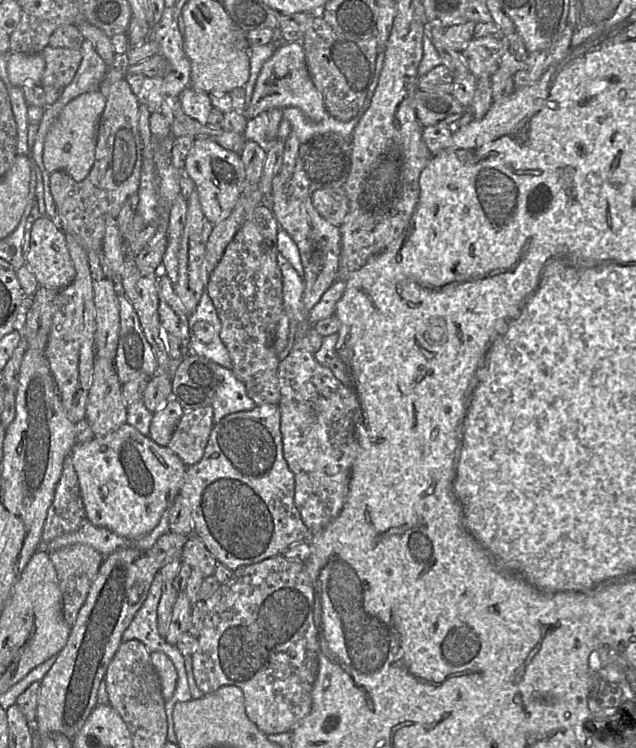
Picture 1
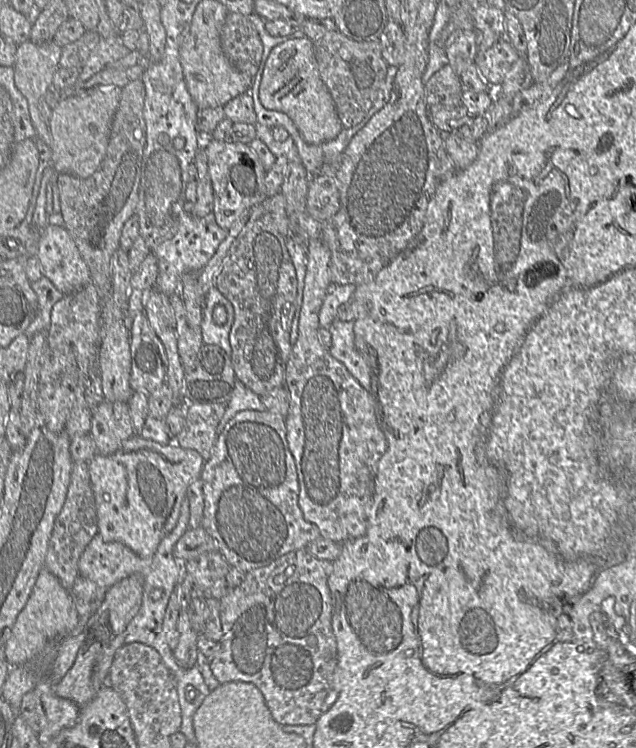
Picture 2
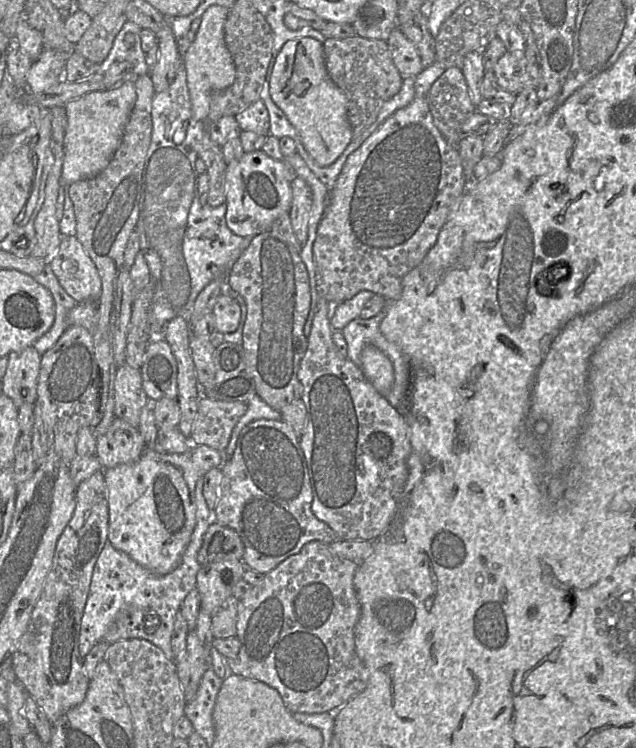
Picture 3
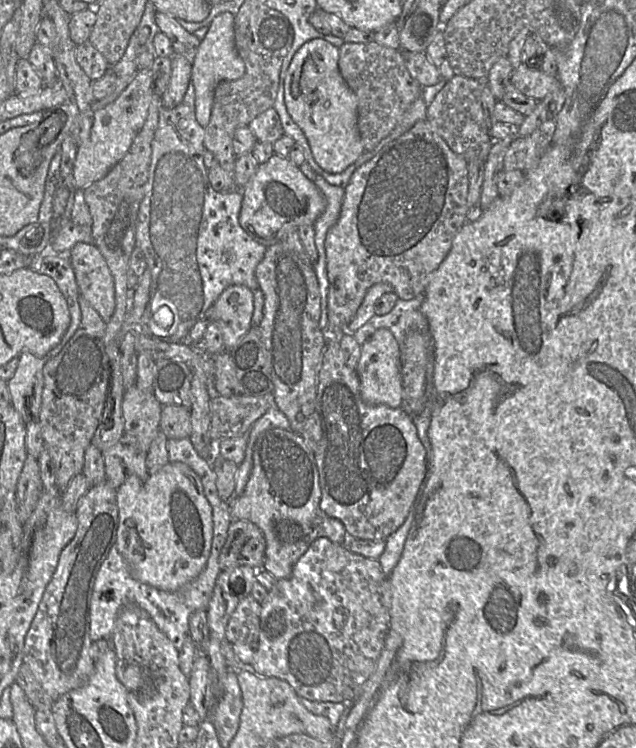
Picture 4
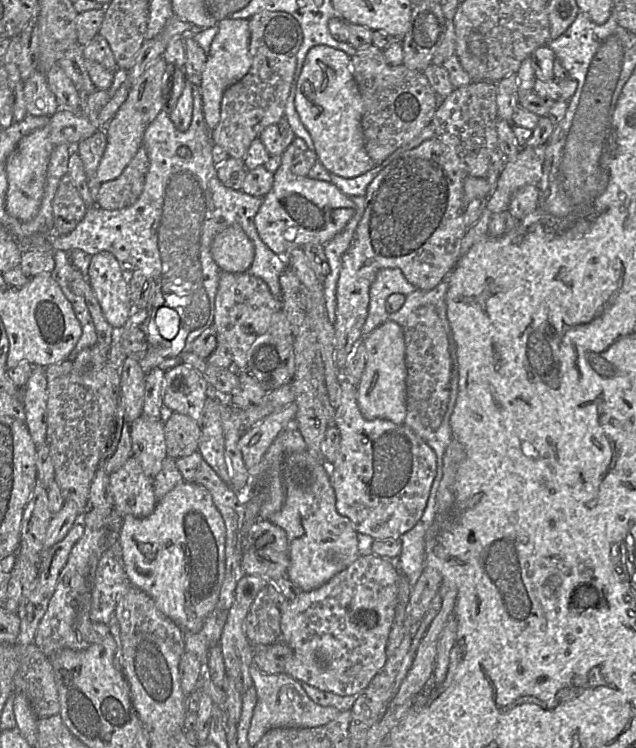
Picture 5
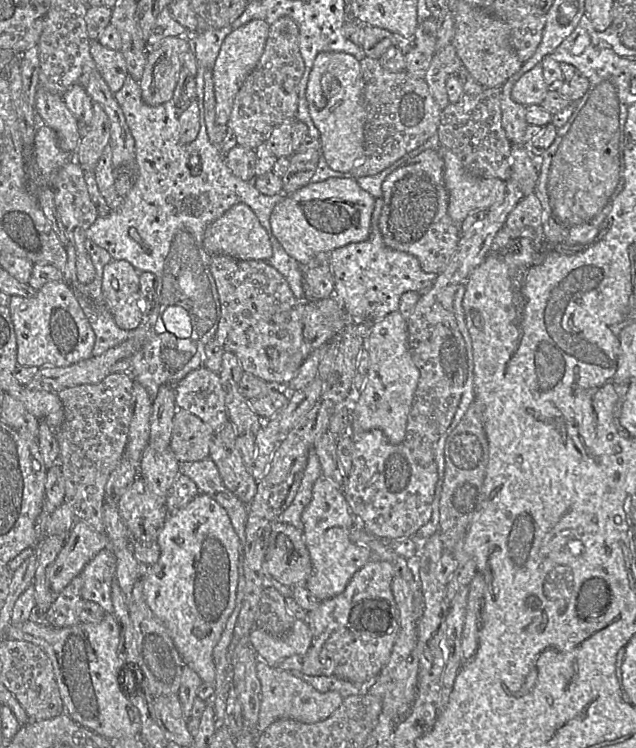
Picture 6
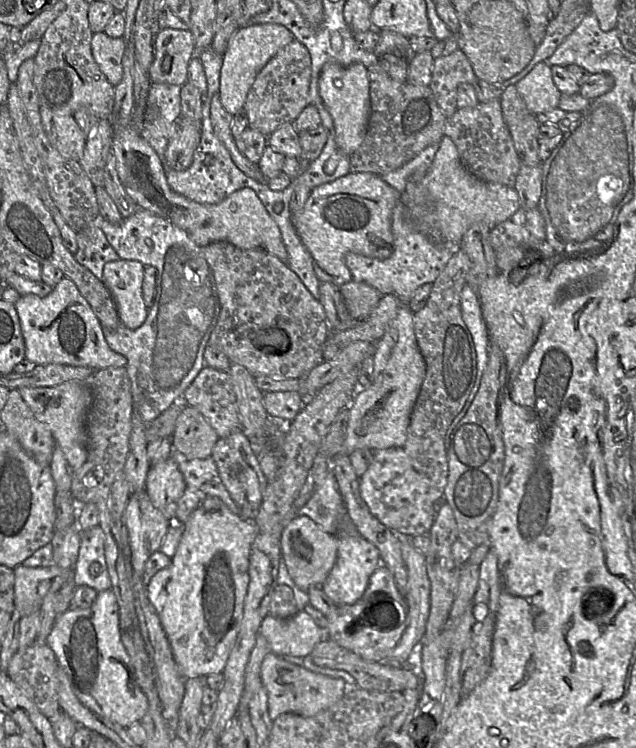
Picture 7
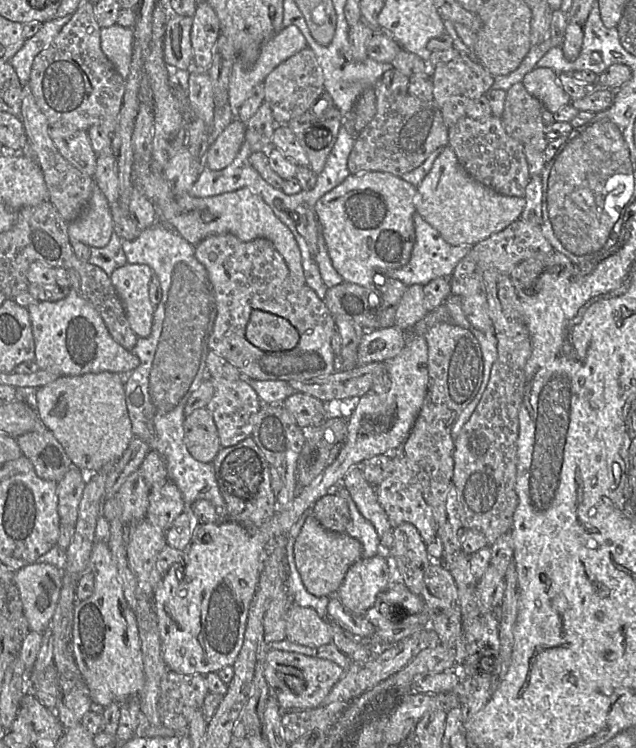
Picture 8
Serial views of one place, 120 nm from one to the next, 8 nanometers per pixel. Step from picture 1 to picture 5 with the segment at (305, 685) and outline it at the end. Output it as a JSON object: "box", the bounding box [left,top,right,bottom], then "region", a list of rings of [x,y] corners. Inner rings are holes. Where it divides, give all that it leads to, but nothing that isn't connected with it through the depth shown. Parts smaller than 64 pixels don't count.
{"box":[277,552,400,696],"region":[[[363,552],[351,565],[321,587],[309,592],[301,591],[294,600],[290,600],[286,608],[280,610],[281,637],[277,643],[284,643],[291,649],[291,654],[285,660],[283,673],[288,674],[302,684],[308,684],[322,691],[332,692],[340,696],[356,695],[363,691],[382,670],[387,661],[387,642],[395,618],[399,577],[400,572],[392,560],[381,558],[371,552]]]}

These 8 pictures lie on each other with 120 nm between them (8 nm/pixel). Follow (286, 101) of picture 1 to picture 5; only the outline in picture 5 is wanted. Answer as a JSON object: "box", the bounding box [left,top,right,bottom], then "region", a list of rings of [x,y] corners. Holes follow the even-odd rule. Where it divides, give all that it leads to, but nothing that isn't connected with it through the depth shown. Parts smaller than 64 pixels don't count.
{"box":[295,45,374,178],"region":[[[327,45],[309,49],[296,82],[295,109],[309,132],[318,161],[337,176],[353,178],[374,168],[363,140],[363,100],[351,70],[351,57]]]}

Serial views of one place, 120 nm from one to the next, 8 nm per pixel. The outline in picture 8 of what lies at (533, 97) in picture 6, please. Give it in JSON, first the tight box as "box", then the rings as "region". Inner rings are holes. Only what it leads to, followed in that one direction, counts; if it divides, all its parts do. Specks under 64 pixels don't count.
{"box":[521,66,571,113],"region":[[[536,66],[524,76],[521,83],[552,113],[571,104],[571,97],[561,86],[558,74],[551,68]]]}

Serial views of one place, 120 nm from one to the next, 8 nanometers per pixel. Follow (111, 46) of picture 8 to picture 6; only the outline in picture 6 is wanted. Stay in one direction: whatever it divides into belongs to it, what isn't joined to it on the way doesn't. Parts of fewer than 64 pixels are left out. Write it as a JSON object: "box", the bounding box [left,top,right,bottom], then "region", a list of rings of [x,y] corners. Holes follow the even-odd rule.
{"box":[90,39,128,93],"region":[[[95,39],[91,40],[90,53],[96,69],[110,90],[113,93],[117,92],[128,75],[126,61],[121,51],[109,49]]]}

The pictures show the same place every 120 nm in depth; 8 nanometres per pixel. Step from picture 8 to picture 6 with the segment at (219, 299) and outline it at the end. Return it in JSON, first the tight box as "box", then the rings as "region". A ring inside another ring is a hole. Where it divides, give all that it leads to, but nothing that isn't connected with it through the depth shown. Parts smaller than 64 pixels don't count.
{"box":[210,254,307,386],"region":[[[224,254],[210,256],[211,274],[216,283],[221,305],[221,317],[212,340],[216,340],[225,351],[235,354],[244,372],[278,386],[286,385],[294,378],[304,362],[303,355],[298,351],[302,347],[299,322],[306,322],[304,307],[307,301],[298,299],[287,280],[266,260],[239,260]],[[271,346],[279,349],[278,359],[270,359],[267,356],[266,348]]]}

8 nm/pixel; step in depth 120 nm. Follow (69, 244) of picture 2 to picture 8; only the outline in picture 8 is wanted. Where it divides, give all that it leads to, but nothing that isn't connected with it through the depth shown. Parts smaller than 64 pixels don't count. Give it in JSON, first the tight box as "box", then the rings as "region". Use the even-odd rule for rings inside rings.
{"box":[110,263,156,338],"region":[[[127,263],[110,275],[124,305],[128,323],[133,332],[141,338],[148,337],[152,330],[156,306],[153,306],[149,299],[149,282],[153,273],[147,264]]]}

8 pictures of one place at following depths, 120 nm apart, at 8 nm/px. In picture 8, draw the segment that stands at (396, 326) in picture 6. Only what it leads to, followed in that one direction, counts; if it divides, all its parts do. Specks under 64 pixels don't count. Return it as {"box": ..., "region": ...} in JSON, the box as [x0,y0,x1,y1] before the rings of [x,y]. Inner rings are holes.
{"box":[315,328,428,489],"region":[[[413,328],[407,331],[407,342],[402,351],[384,362],[390,387],[386,393],[377,394],[371,389],[359,399],[358,405],[348,421],[348,435],[332,465],[315,480],[321,489],[341,483],[353,467],[388,450],[403,446],[409,437],[413,424],[423,405],[428,388],[427,343],[422,335],[413,335]]]}

